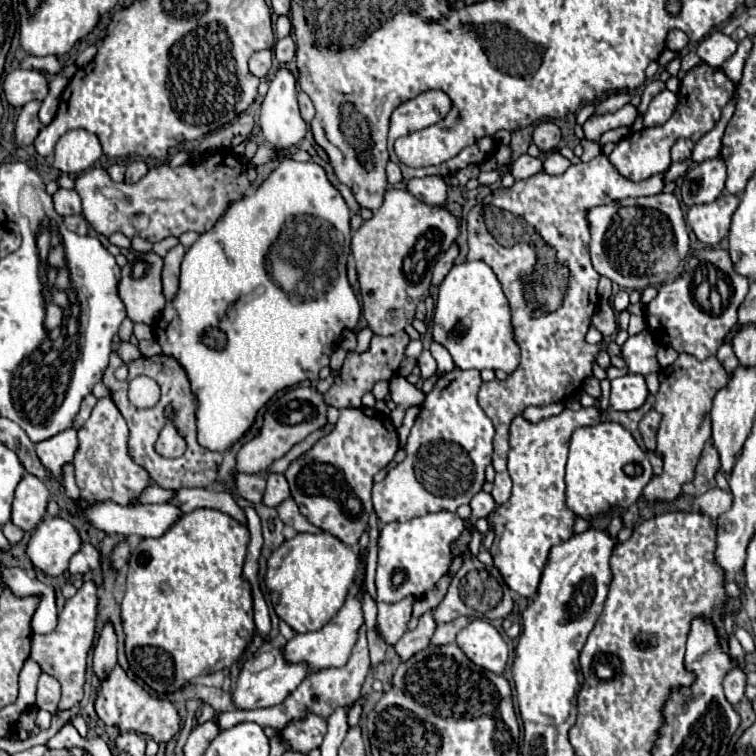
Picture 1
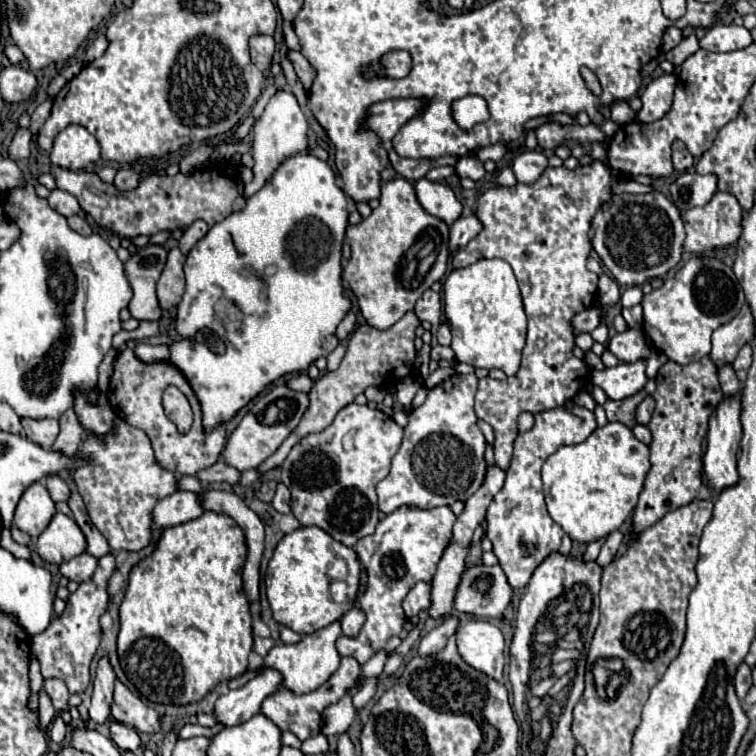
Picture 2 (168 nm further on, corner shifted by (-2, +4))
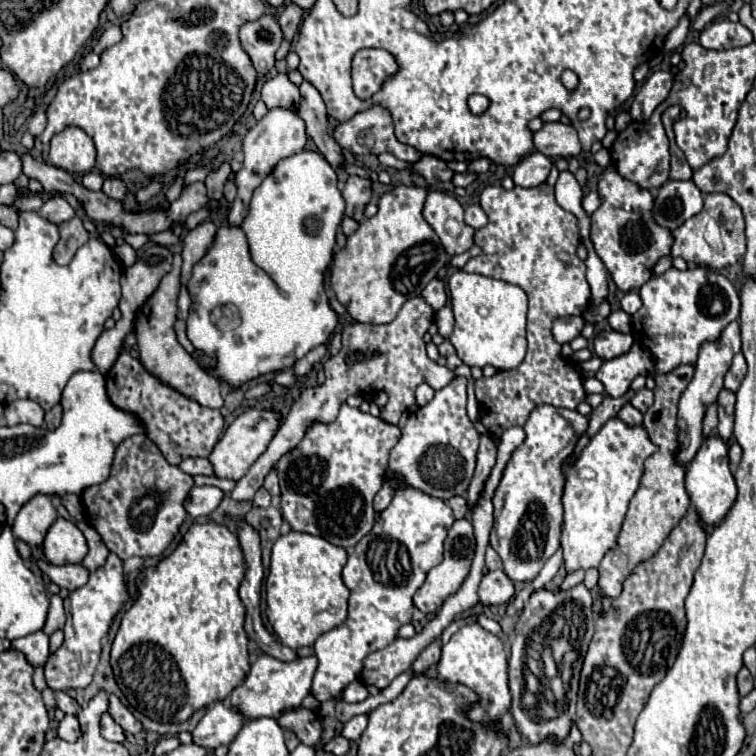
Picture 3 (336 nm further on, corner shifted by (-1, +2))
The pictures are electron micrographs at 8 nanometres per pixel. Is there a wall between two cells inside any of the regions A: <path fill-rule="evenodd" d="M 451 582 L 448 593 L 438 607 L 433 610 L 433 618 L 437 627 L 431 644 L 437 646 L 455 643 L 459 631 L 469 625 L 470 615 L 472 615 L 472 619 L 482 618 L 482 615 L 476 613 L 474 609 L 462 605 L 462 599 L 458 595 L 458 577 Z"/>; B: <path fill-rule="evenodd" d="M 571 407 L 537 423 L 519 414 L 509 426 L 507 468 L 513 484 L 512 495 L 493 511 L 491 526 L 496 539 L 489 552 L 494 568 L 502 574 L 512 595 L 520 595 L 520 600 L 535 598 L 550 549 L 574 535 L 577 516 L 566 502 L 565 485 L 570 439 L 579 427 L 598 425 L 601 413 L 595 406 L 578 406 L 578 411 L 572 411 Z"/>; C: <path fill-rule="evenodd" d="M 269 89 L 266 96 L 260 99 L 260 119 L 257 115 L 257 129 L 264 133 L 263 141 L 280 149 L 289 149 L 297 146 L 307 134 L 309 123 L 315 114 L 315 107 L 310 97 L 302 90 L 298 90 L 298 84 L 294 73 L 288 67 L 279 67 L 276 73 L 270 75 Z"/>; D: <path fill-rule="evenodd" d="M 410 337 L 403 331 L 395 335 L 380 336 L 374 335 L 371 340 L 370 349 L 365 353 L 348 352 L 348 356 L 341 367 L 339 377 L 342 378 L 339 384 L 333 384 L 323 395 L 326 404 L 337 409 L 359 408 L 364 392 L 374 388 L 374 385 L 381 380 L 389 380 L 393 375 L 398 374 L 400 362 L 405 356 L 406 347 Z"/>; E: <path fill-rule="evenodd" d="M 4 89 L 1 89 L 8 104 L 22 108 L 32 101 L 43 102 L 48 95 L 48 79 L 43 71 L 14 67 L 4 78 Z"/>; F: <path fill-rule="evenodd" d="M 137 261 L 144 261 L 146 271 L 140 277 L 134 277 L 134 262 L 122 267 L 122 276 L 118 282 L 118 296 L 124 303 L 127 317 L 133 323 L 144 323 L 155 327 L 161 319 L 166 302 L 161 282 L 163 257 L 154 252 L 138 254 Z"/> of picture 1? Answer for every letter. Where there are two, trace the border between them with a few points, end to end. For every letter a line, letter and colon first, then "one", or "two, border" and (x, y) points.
A: two, border (469, 618), (466, 615), (460, 615), (447, 622), (437, 624)
B: one
C: two, border (298, 90), (296, 96), (298, 110), (301, 118), (308, 124)
D: one
E: one
F: one

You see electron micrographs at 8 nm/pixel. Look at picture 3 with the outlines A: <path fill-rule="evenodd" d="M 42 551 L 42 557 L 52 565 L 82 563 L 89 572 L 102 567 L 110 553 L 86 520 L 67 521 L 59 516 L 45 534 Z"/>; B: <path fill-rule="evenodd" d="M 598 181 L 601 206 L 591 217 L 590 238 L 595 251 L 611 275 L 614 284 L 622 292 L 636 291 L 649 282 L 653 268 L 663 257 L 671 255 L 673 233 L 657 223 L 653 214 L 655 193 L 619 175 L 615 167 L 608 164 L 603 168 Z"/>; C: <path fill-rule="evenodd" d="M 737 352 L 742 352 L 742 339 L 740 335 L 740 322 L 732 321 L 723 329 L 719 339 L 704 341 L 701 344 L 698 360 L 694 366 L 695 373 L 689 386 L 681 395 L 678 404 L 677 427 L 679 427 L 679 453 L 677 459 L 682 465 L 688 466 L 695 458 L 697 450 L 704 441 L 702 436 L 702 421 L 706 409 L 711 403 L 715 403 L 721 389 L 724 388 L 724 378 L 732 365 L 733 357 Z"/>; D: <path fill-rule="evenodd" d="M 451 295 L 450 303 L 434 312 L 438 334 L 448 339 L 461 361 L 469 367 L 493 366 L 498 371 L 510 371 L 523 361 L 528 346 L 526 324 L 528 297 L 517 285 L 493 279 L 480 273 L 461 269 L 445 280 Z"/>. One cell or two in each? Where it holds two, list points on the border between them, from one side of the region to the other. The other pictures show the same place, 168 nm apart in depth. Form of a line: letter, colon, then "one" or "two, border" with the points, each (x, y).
A: two, border (75, 521), (87, 546), (87, 552), (82, 558), (82, 562)
B: one
C: one
D: two, border (449, 303), (453, 316), (453, 328), (448, 338)

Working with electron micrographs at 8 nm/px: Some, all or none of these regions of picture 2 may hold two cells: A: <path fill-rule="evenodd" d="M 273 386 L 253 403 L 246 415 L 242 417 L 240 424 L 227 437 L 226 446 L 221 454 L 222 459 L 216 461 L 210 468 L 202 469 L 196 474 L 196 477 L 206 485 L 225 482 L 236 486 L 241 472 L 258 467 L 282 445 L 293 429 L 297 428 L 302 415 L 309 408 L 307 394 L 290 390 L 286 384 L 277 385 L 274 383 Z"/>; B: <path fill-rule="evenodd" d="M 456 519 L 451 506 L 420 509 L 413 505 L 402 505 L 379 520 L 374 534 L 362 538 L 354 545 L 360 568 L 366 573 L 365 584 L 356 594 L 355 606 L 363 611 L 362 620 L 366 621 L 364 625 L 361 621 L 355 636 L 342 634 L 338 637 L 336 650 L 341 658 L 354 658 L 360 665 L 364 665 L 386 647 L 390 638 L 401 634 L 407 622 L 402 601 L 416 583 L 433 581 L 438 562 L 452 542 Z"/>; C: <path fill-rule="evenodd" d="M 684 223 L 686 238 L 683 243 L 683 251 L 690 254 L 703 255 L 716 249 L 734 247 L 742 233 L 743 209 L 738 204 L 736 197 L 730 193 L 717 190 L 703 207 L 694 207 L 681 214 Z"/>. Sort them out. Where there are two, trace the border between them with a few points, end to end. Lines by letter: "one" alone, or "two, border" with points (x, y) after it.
A: two, border (221, 459), (231, 466), (240, 472)
B: one
C: one

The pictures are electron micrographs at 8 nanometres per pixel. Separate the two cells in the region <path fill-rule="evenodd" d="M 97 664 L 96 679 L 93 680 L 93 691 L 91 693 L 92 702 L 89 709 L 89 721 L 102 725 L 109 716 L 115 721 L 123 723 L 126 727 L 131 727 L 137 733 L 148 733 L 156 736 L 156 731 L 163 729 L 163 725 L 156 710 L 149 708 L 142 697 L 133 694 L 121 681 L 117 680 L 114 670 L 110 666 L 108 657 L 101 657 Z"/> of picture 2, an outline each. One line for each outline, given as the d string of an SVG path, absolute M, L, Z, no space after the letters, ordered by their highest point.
M101 657L97 664L96 679L93 680L92 702L89 709L89 721L102 725L111 716L111 702L117 677L110 666L108 657Z
M121 681L115 682L113 702L111 702L111 718L137 733L148 733L156 736L156 731L163 725L156 710L149 708L142 697L133 694Z

